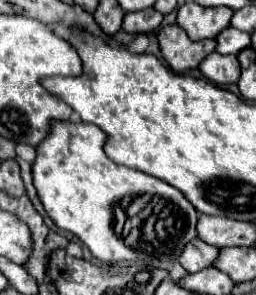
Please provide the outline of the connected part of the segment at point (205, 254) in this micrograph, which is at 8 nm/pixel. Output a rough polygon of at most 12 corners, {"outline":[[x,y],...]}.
{"outline":[[196,237],[184,247],[180,265],[188,273],[210,267],[216,247]]}

